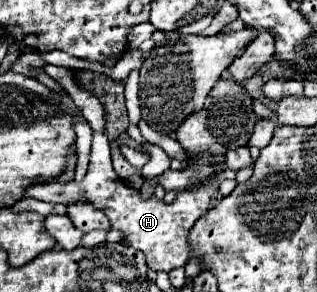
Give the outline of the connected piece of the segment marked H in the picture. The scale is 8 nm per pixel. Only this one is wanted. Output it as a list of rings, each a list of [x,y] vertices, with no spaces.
[[[46,64],[44,71],[66,89],[66,93],[72,97],[76,107],[82,111],[84,119],[90,123],[90,127],[94,131],[92,155],[90,155],[88,173],[82,183],[72,181],[66,185],[58,185],[58,183],[32,185],[32,189],[28,189],[28,193],[24,193],[24,197],[34,197],[34,199],[40,199],[40,201],[46,201],[52,205],[54,203],[68,205],[68,203],[76,201],[78,197],[82,197],[82,199],[94,203],[98,209],[102,209],[108,215],[108,219],[112,221],[112,229],[120,231],[128,245],[144,251],[146,263],[150,269],[170,273],[172,269],[186,265],[186,261],[190,259],[188,233],[190,233],[192,225],[214,205],[214,201],[220,199],[220,195],[218,195],[218,187],[222,181],[220,173],[216,173],[204,181],[194,181],[194,185],[190,185],[188,189],[178,191],[176,199],[168,205],[164,201],[160,201],[156,195],[152,195],[150,199],[144,199],[138,189],[124,185],[124,181],[120,181],[112,169],[110,143],[104,135],[104,109],[102,109],[100,101],[94,95],[86,93],[84,89],[76,87],[76,83],[72,81],[72,75],[66,67],[54,67],[54,65]]]

